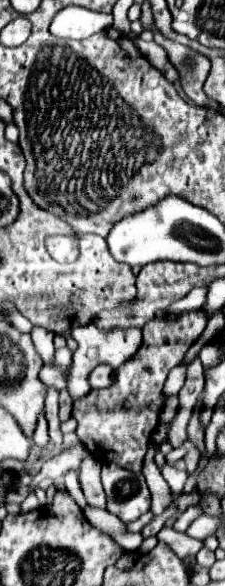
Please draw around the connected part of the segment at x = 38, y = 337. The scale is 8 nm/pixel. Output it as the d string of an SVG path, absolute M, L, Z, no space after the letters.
M36 326L36 328L32 330L34 346L36 346L36 350L38 350L38 354L42 356L44 362L52 362L52 358L54 358L54 352L52 352L52 338L54 338L54 334L46 332L44 328L38 328L38 326Z

